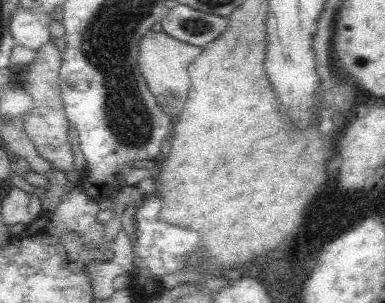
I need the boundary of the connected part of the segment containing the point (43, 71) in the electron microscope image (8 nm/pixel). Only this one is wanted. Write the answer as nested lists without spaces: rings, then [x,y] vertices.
[[[51,38],[43,48],[39,48],[37,52],[37,60],[33,64],[27,66],[29,78],[27,82],[19,82],[19,86],[29,92],[35,100],[35,108],[31,110],[31,114],[23,116],[23,130],[29,134],[31,142],[35,144],[37,152],[59,172],[65,174],[67,180],[71,180],[75,186],[79,184],[81,176],[77,172],[75,166],[75,156],[71,152],[71,140],[69,140],[69,118],[67,118],[67,110],[65,110],[65,102],[63,102],[63,92],[61,92],[61,84],[59,84],[59,74],[63,68],[63,52],[59,50],[59,38]]]

